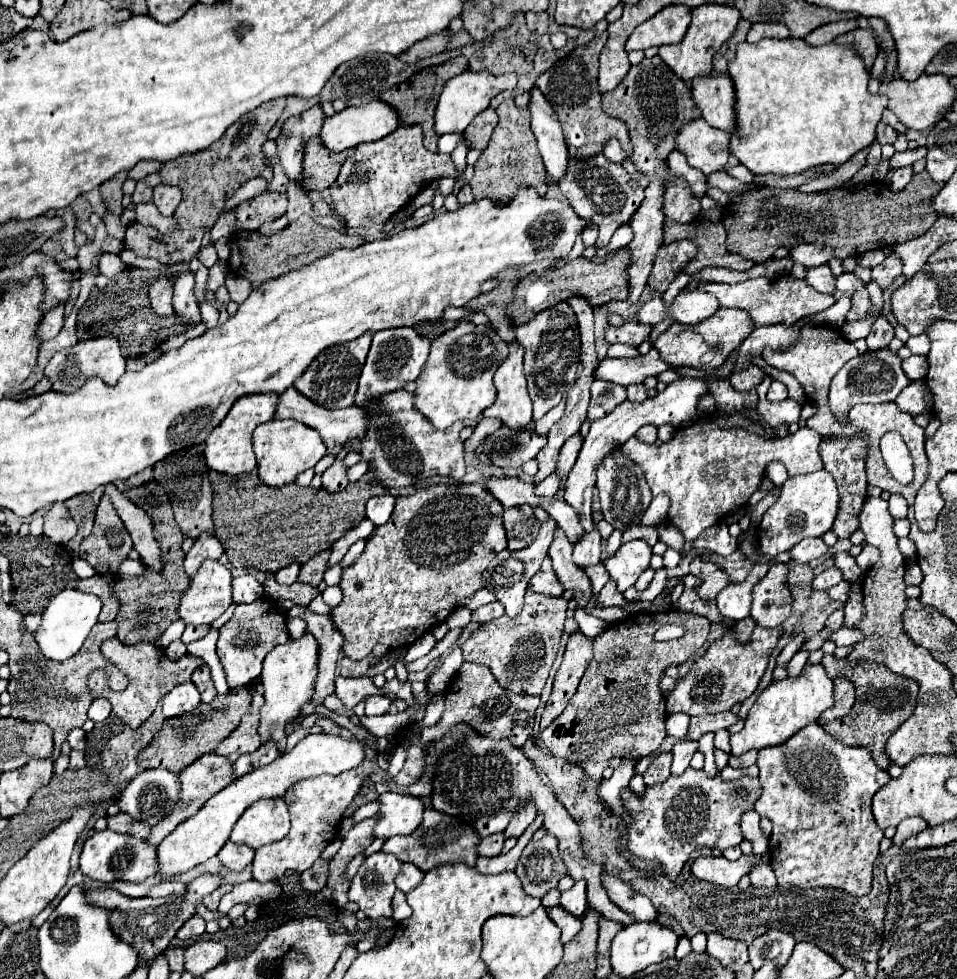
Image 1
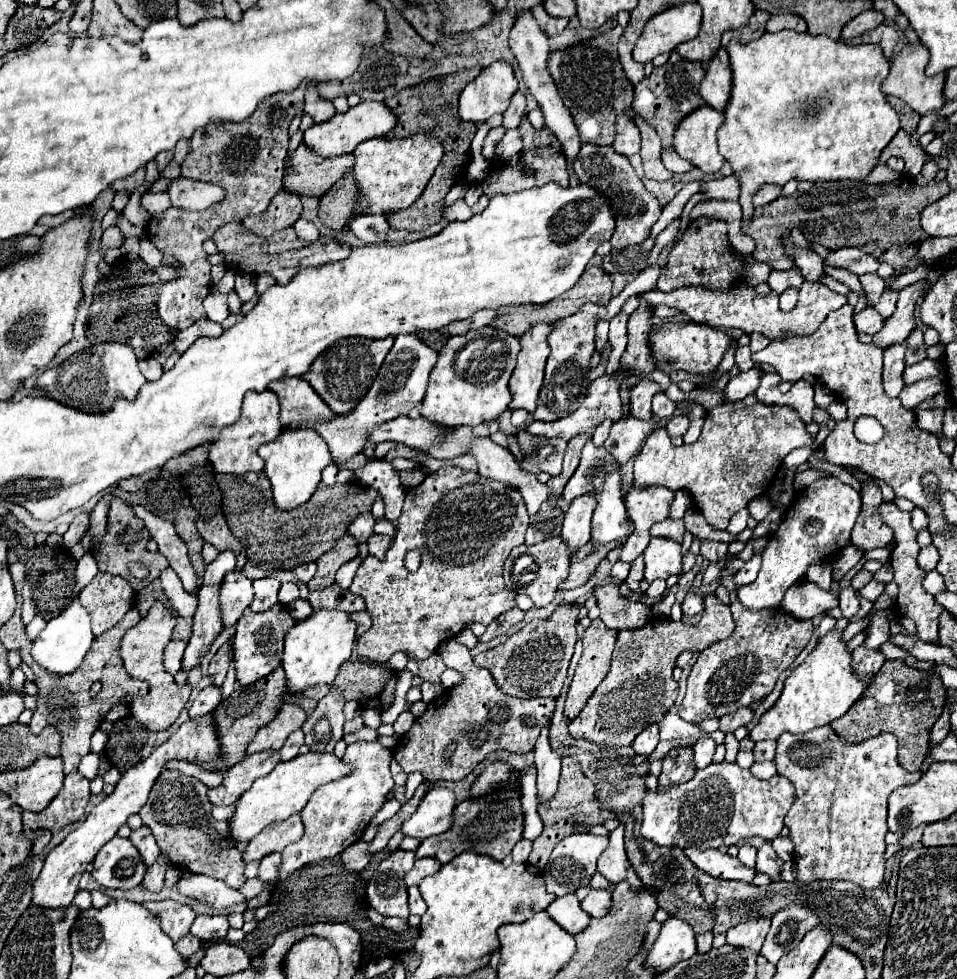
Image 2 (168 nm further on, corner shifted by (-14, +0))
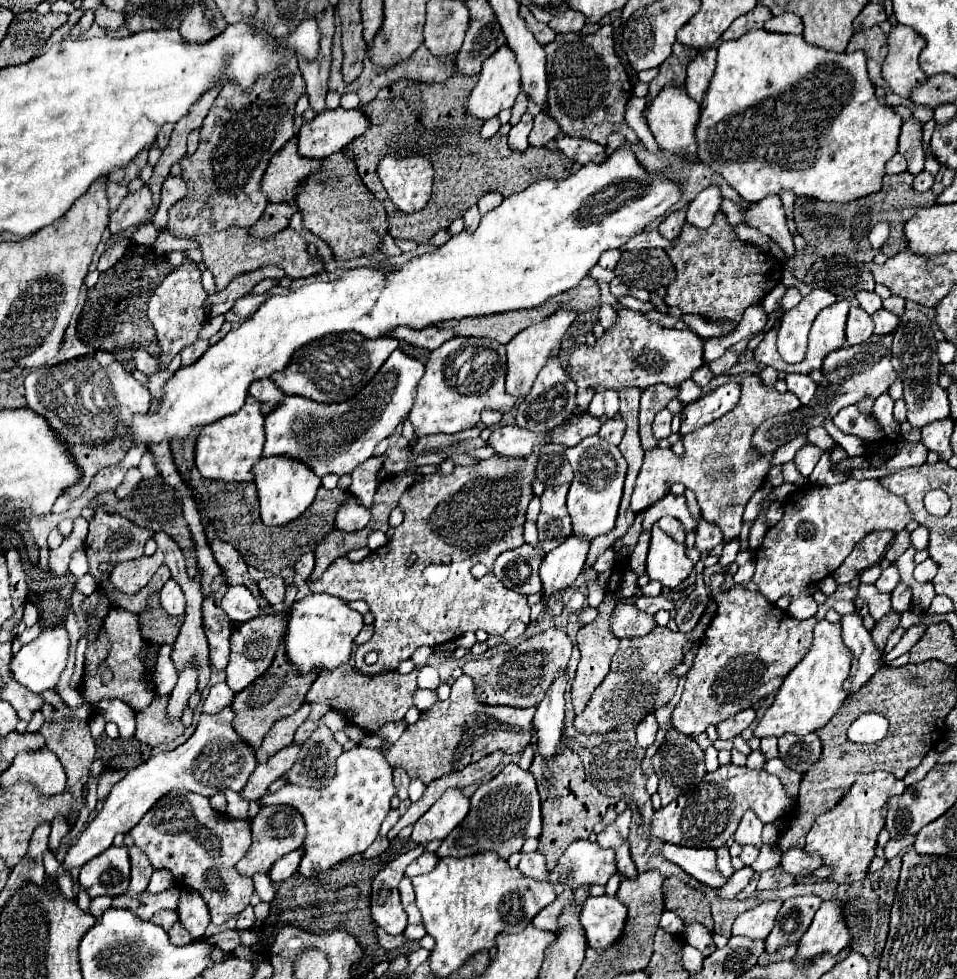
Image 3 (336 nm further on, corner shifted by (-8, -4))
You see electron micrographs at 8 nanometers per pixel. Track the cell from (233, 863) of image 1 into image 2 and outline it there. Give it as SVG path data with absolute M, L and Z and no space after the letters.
M279 852L265 856L261 860L261 866L259 866L259 878L265 880L265 882L273 882L279 876L279 864L281 864L281 854Z

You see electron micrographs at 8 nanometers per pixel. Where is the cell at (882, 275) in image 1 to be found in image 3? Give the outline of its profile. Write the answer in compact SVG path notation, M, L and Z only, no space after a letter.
M879 308L871 318L875 322L875 334L889 334L899 324L899 316L889 312L889 310L885 310L885 308Z

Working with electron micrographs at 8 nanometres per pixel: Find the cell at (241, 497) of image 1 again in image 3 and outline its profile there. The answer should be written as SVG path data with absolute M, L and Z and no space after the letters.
M193 468L191 486L201 496L205 512L207 512L211 524L215 524L215 530L221 536L221 540L233 544L249 566L253 566L257 570L273 572L273 574L279 574L281 570L295 566L295 562L305 552L313 552L323 542L323 538L335 530L335 516L337 516L339 506L353 500L351 492L345 492L339 488L329 492L320 486L313 504L297 520L291 520L289 524L283 524L279 528L269 528L261 522L259 496L257 496L257 488L253 482L207 480L207 478L199 476L199 472Z

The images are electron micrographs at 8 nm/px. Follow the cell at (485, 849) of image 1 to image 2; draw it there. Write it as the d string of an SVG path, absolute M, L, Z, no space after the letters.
M519 840L517 846L513 848L511 856L513 856L513 862L527 862L529 854L531 854L531 840Z

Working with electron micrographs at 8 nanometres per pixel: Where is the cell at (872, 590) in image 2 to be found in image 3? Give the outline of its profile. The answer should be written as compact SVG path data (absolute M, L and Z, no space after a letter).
M891 564L887 570L883 570L883 574L881 574L879 580L875 582L875 586L877 586L879 592L891 592L891 590L897 586L897 582L899 582L897 568L893 568L893 564Z

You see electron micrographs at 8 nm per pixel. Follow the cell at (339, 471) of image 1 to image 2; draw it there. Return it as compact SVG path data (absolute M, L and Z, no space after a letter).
M371 460L367 466L355 470L356 479L365 486L371 486L383 494L385 518L395 522L401 514L405 488L399 480L399 470L387 460Z

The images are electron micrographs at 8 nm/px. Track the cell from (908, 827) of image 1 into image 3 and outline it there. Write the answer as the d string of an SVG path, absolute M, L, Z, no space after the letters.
M909 836L909 838L903 838L903 840L889 840L887 844L885 844L885 858L889 860L889 858L893 858L893 856L897 856L897 854L903 854L905 850L909 850L911 846L913 846L913 842L915 842L915 836Z

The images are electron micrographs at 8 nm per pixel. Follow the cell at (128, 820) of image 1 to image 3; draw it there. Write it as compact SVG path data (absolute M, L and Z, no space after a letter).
M135 844L127 848L129 850L129 856L131 856L131 884L129 884L129 896L137 896L141 894L147 884L149 884L149 878L153 874L153 866L149 862L149 858L145 856L145 852L141 848L137 848Z

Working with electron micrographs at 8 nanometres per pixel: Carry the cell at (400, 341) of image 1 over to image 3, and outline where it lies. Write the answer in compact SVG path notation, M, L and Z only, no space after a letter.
M395 350L379 368L379 372L373 376L373 380L351 400L339 402L339 404L317 404L313 400L305 400L303 396L285 396L279 408L275 408L273 414L265 418L265 434L267 442L263 448L263 456L291 456L297 460L303 460L319 478L333 472L333 474L351 474L353 468L357 468L361 462L369 460L373 456L373 448L389 438L395 428L401 424L403 418L409 416L413 402L415 402L415 390L425 372L425 364L407 356L403 350Z

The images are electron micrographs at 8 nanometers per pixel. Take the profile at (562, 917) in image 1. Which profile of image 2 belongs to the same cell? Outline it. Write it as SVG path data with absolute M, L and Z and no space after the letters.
M567 894L567 896L553 900L547 908L547 914L569 934L581 932L589 924L589 918L591 918L587 916L587 912L581 910L575 894Z

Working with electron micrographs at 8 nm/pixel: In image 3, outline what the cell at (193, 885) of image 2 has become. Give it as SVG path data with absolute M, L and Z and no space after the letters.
M191 888L181 890L177 914L179 914L181 924L189 930L189 934L195 940L203 938L203 932L205 932L207 924L211 922L211 914L209 914L209 908L207 908L203 896L197 890L191 890Z

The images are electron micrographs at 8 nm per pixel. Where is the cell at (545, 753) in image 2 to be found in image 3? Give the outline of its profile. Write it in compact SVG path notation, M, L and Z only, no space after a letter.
M561 670L561 676L557 676L557 680L549 686L545 698L541 700L541 704L535 710L533 728L537 730L535 734L539 738L537 752L543 758L551 758L555 754L557 746L561 744L563 712L565 712L565 700L563 700L565 684L567 684L567 676L565 676L565 670Z

